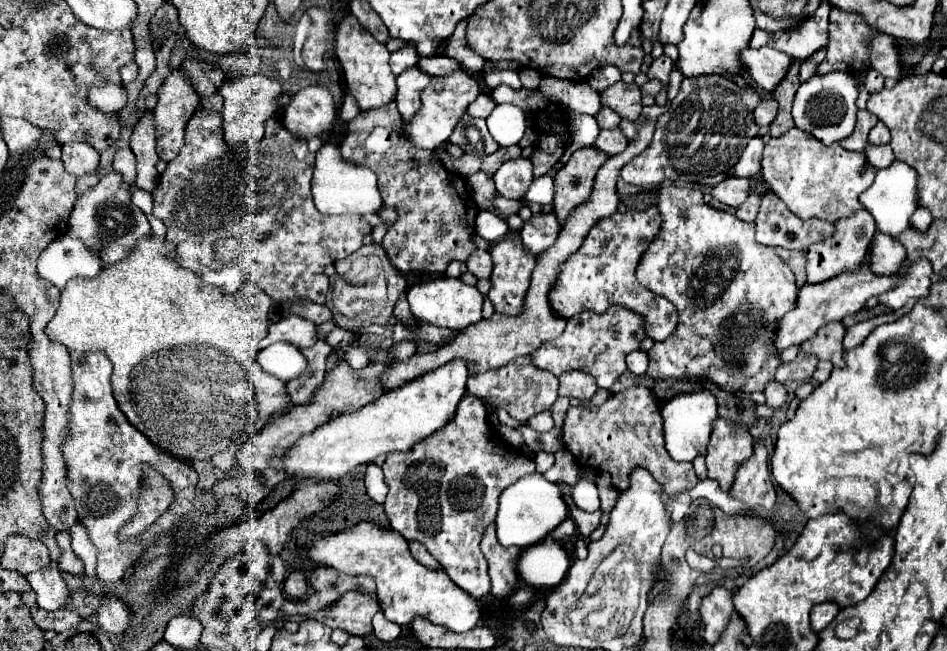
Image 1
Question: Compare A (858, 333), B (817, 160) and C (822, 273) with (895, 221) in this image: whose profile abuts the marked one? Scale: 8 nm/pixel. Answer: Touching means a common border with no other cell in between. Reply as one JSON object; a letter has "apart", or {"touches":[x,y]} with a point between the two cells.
{"A":"apart","B":{"touches":[866,189]},"C":{"touches":[872,217]}}

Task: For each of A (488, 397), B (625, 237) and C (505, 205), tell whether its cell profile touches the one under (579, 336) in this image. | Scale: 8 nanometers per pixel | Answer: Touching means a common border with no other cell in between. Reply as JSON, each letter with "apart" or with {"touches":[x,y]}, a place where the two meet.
{"A":{"touches":[542,367]},"B":{"touches":[610,307]},"C":"apart"}

